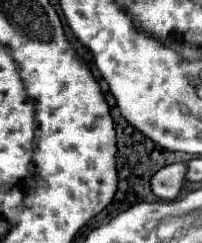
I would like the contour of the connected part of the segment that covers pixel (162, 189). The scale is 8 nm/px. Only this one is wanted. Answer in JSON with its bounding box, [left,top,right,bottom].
[151,163,185,199]

